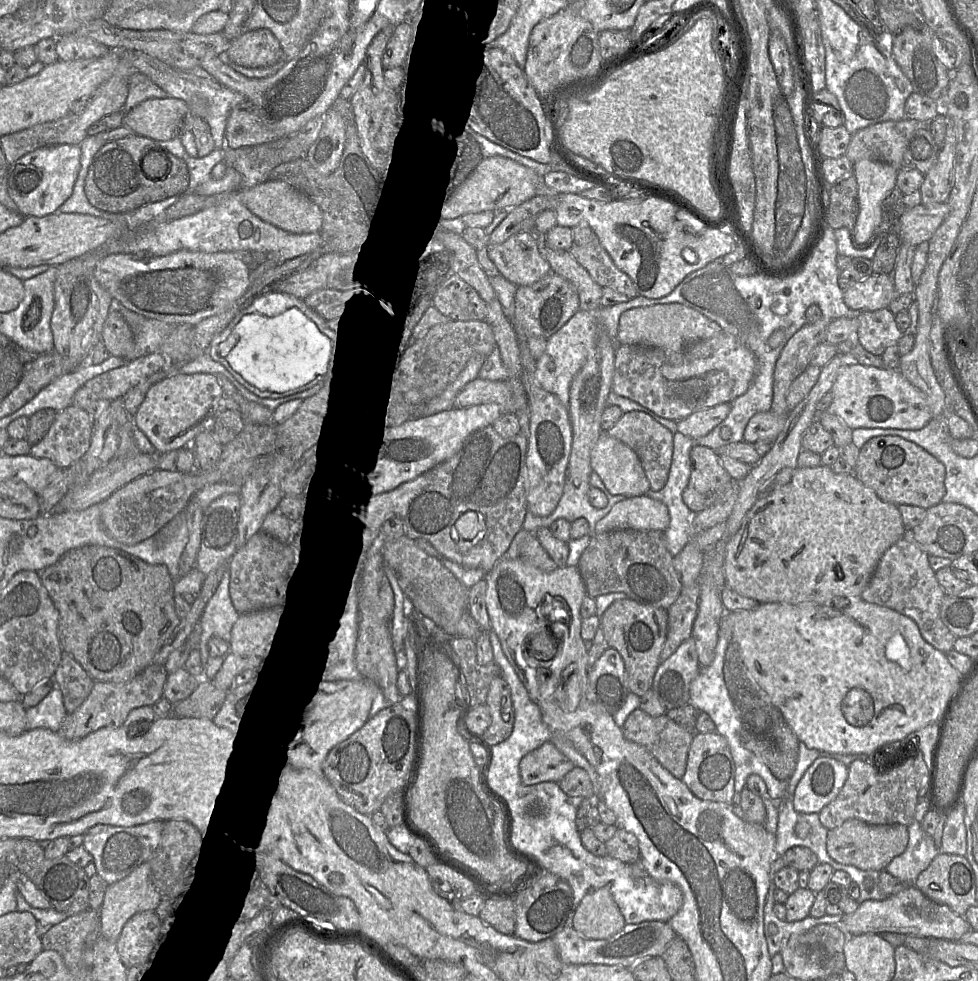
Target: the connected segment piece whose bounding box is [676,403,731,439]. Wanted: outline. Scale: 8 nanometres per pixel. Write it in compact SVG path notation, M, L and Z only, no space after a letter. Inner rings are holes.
M722 403L693 413L682 420L676 421L677 432L692 439L706 436L726 419L730 409L730 403Z

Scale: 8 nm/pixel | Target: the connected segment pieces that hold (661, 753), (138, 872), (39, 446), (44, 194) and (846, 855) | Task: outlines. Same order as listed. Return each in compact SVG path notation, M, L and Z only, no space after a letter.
M639 708L627 717L622 726L622 731L627 740L644 747L674 777L682 779L686 770L689 747L695 733L685 730L667 717L666 714L652 717Z
M143 862L123 879L106 886L103 902L98 909L101 936L108 941L116 941L125 922L137 912L153 910L159 898L160 892L152 882L149 862Z
M71 404L57 412L45 436L31 445L30 455L48 459L59 469L69 468L88 451L93 426L88 412Z
M58 144L35 149L8 167L8 193L16 203L19 213L24 217L42 217L58 211L59 207L71 196L81 167L81 149L75 144Z
M848 819L839 827L828 830L826 849L831 859L839 864L854 866L860 870L883 871L887 865L897 856L901 855L909 841L908 826L903 824L868 824L859 819Z

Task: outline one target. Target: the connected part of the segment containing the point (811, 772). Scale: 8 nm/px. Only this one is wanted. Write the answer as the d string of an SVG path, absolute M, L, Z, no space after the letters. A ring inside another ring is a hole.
M818 757L805 771L792 797L799 813L819 813L833 801L848 776L848 767L835 759Z

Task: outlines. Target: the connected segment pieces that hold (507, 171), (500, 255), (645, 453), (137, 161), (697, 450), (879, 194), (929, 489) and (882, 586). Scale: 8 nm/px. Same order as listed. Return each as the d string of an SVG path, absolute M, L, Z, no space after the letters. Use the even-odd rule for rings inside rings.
M501 156L484 158L456 196L445 206L438 208L438 212L442 218L449 221L488 210L513 209L537 195L539 178L540 176L534 170L511 159Z
M533 232L517 233L501 244L490 245L488 256L501 275L516 286L531 285L552 272L550 264L539 252L538 237Z
M641 411L624 413L607 434L629 446L638 455L652 491L660 491L667 483L672 463L674 434L651 415Z
M133 133L127 137L106 142L94 155L85 179L85 194L91 205L97 209L108 213L121 214L134 211L149 203L159 202L172 196L180 196L186 192L188 183L189 171L182 158L178 158L162 148L157 141ZM151 150L159 152L167 160L167 172L162 178L150 179L142 170L142 159Z
M695 445L690 458L692 469L682 499L693 513L699 513L722 499L736 481L724 469L715 450Z
M861 159L853 163L858 184L859 214L852 231L857 244L869 245L882 220L882 202L894 188L898 169L877 160Z
M877 436L866 442L860 449L854 474L883 501L895 505L928 509L941 503L946 493L944 464L919 445L900 436Z
M907 532L905 537L883 554L861 597L869 603L891 608L910 617L917 623L925 641L934 648L947 653L954 649L957 637L941 619L940 609L945 592L936 578L936 572L930 566L929 556Z

